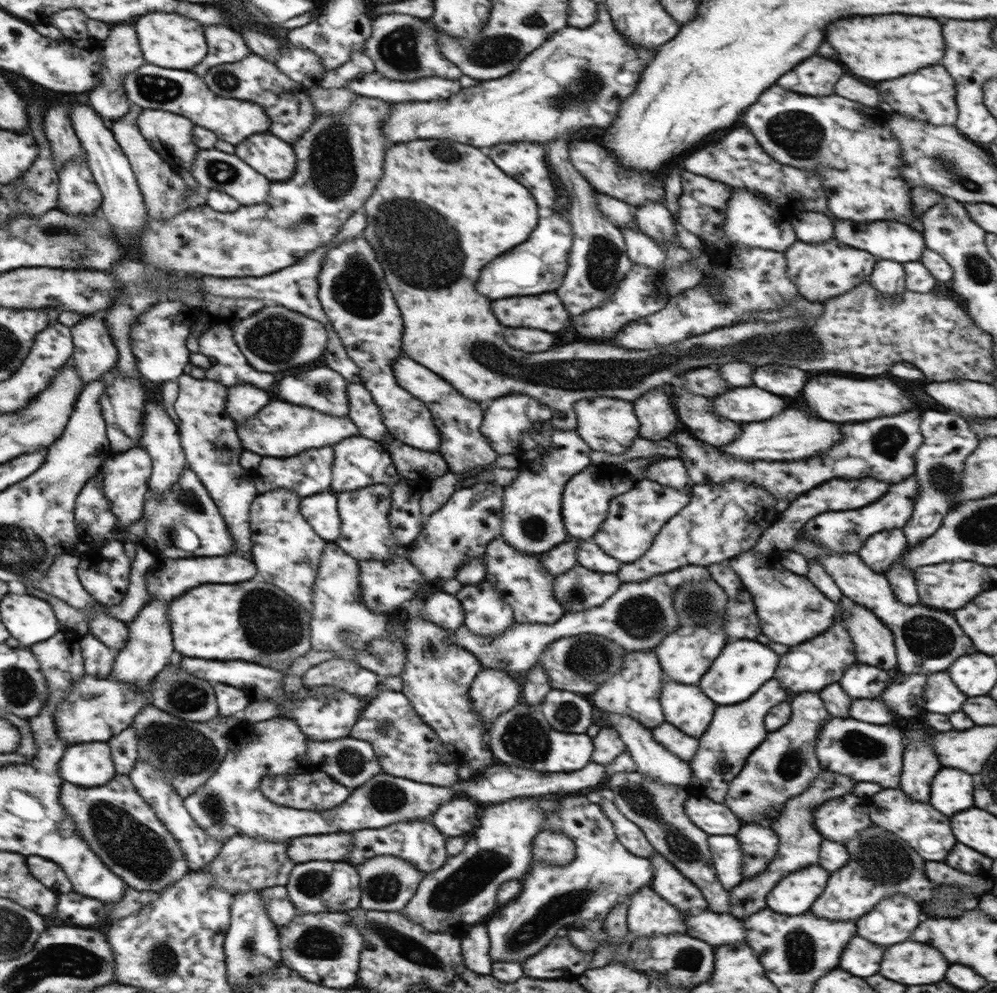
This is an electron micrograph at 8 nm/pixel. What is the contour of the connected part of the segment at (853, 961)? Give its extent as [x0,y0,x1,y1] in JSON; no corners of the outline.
[839,936,886,976]

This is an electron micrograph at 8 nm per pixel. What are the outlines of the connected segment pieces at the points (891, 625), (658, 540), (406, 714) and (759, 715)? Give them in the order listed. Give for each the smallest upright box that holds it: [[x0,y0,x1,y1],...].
[[792,536,976,674],[616,480,779,583],[350,690,459,786],[688,678,788,804]]

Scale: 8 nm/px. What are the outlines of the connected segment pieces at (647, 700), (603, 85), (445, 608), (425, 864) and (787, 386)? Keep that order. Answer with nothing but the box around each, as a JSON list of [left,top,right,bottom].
[[592,649,665,728],[384,3,658,148],[403,591,465,632],[346,818,448,875],[754,366,808,396]]

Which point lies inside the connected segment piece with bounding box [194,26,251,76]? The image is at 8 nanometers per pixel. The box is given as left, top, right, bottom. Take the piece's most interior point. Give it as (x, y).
(225, 45)

